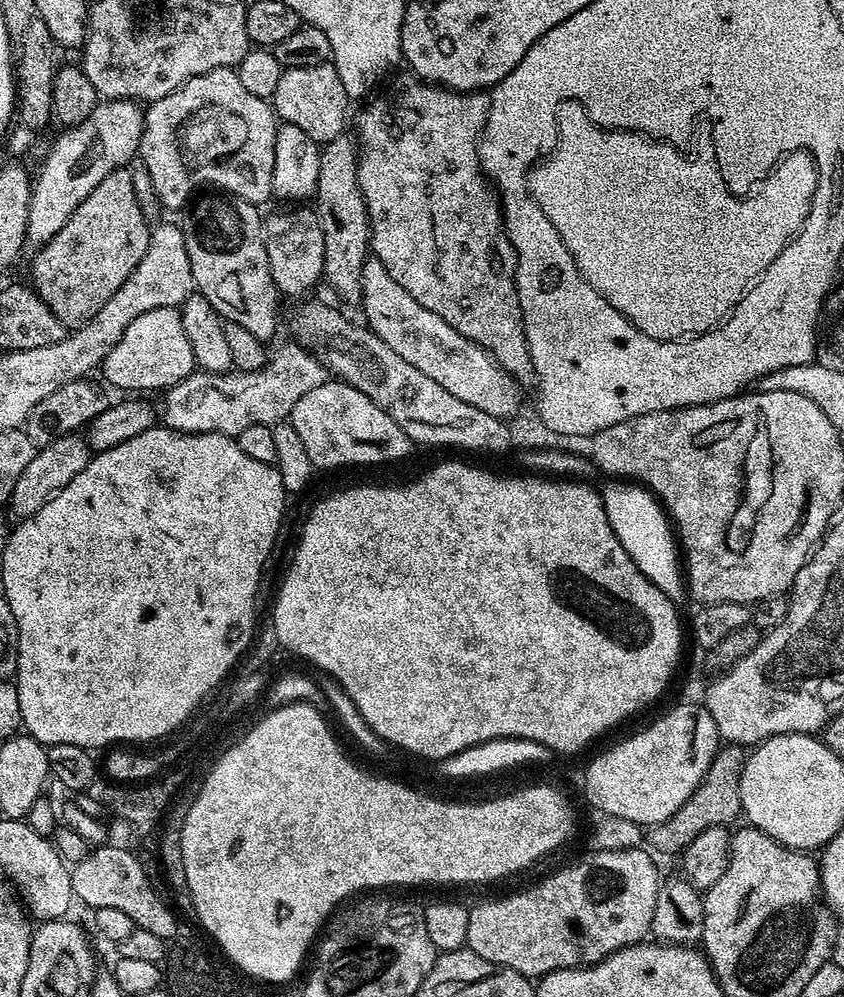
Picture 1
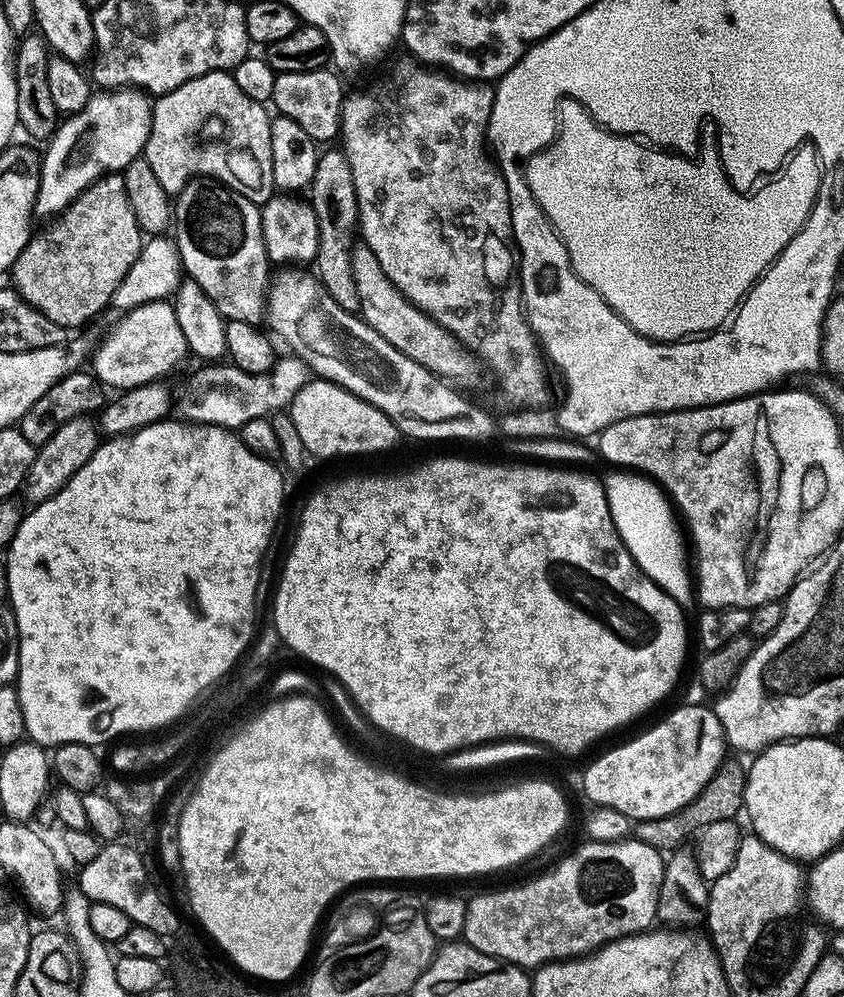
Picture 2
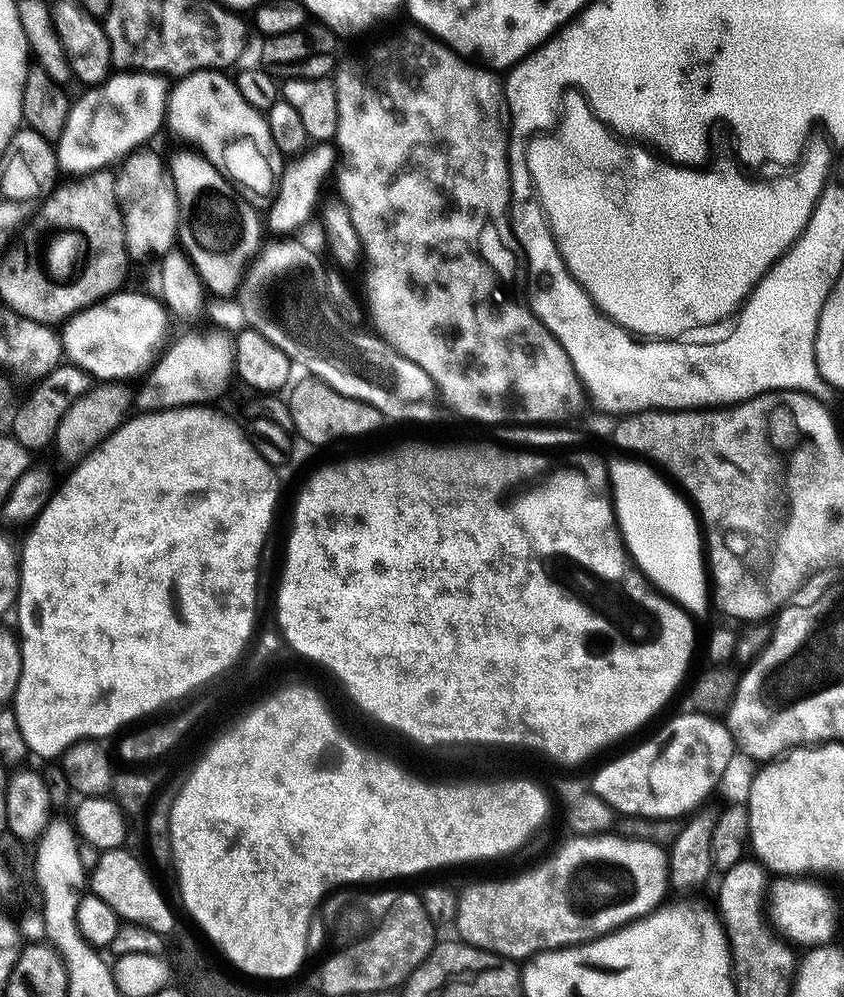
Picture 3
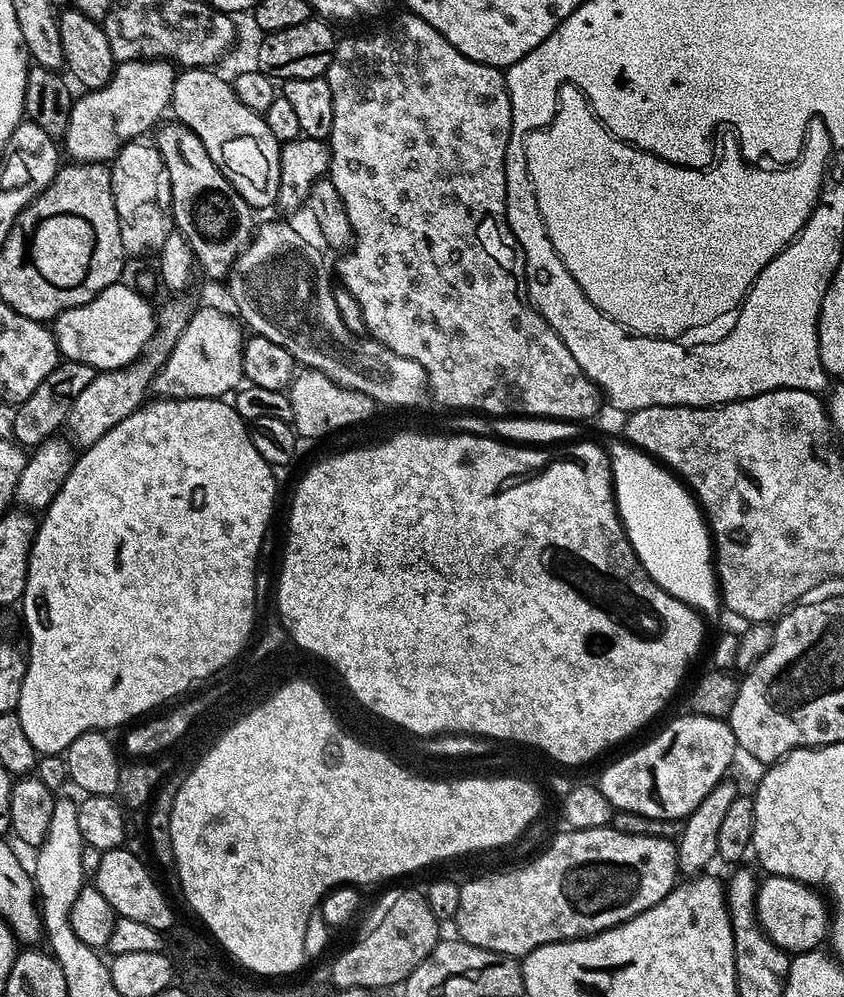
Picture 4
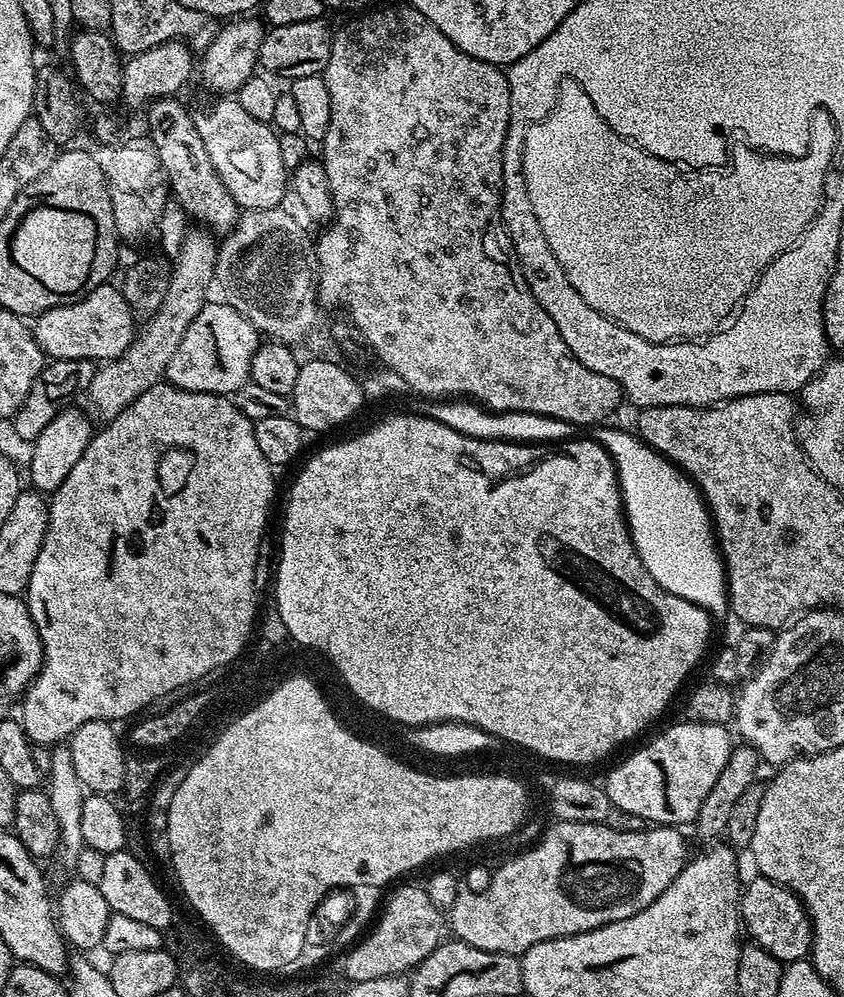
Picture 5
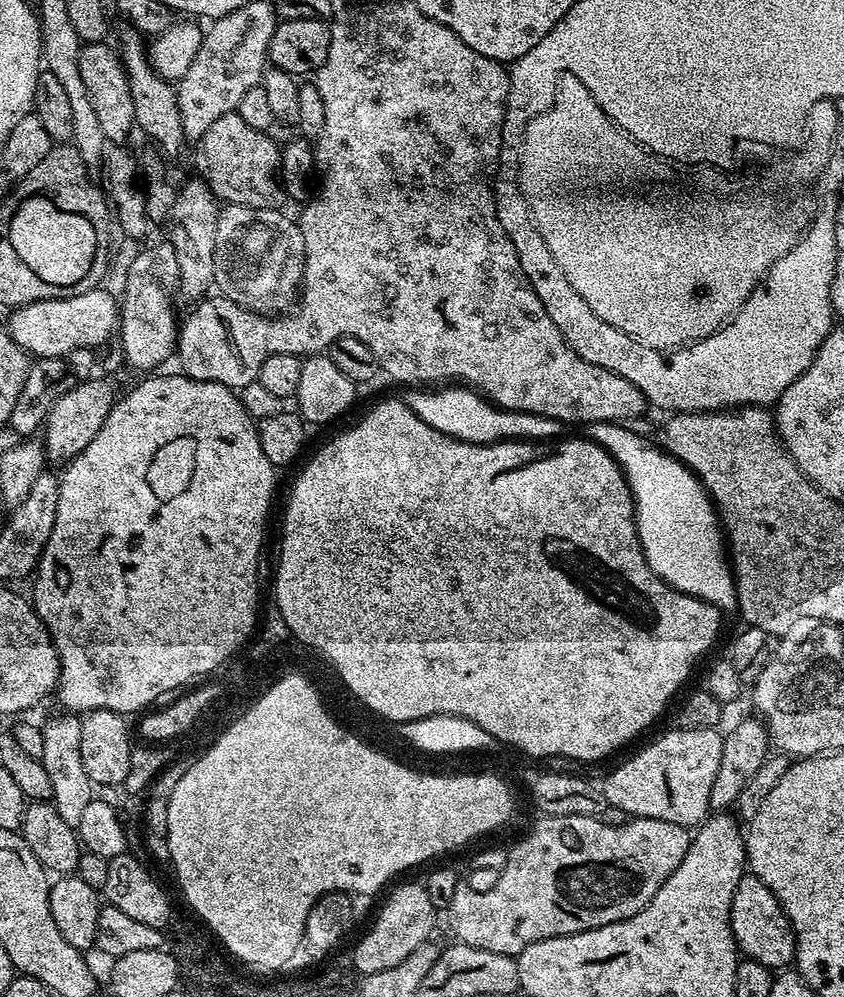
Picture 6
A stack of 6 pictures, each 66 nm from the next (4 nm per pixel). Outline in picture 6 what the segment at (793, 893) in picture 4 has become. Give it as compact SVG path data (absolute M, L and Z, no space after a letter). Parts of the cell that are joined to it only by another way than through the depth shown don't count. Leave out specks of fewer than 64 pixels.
M746 874L738 882L732 899L730 910L730 926L732 936L736 940L736 947L747 959L756 960L762 966L773 970L784 970L796 959L796 935L792 933L792 927L788 921L788 915L780 908L778 898L767 888L757 876Z

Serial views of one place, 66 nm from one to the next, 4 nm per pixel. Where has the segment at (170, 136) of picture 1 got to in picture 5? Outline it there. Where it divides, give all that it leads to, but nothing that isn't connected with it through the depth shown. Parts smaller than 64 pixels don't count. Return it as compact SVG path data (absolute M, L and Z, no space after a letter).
M235 98L217 100L220 101L205 116L195 117L196 129L202 134L202 146L206 146L206 154L210 154L210 162L234 198L237 209L257 212L281 207L290 176L279 149L279 135L269 125L246 114Z

